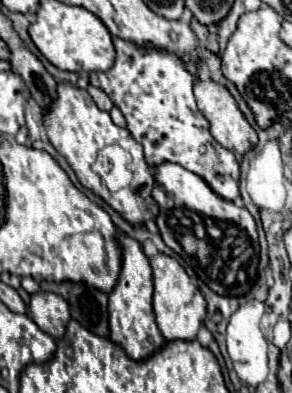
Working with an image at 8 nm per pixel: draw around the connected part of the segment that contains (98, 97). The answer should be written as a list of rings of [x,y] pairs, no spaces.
[[[88,85],[86,91],[90,93],[90,97],[94,99],[94,103],[96,103],[102,111],[110,111],[110,109],[112,109],[112,101],[108,99],[108,95],[106,95],[104,91],[100,91],[98,87],[92,87],[92,85]]]

